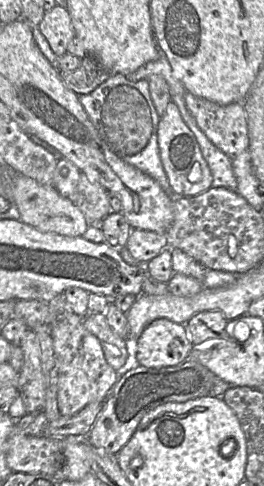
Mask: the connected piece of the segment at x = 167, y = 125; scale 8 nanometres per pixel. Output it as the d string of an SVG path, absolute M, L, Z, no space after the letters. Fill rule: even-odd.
M172 100L160 117L157 142L161 162L171 186L172 196L193 197L212 187L213 177L200 146L194 134L184 122L177 105Z

